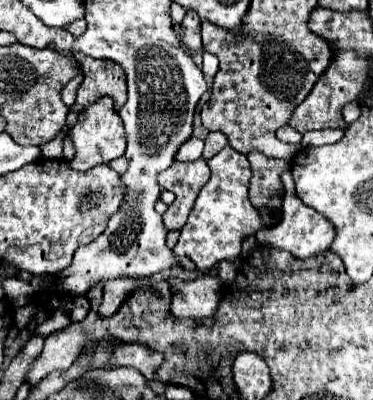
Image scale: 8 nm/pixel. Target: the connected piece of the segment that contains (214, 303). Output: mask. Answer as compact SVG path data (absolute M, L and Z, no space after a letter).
M179 277L165 279L175 295L171 295L171 315L175 319L213 315L219 307L219 295L223 295L223 283L219 279L195 279L183 281Z

